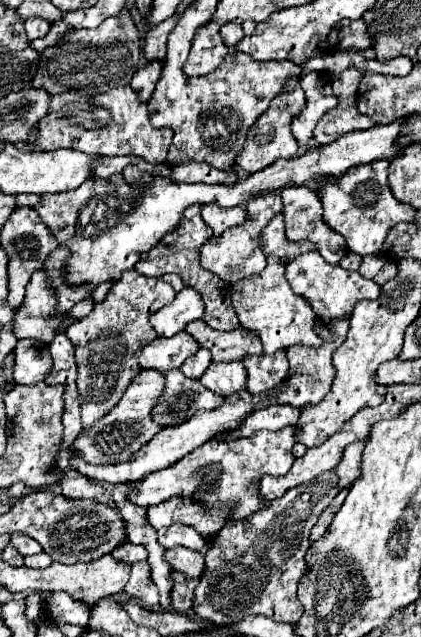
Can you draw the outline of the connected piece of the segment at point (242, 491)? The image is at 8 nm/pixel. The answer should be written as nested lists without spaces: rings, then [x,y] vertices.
[[[292,425],[278,431],[258,431],[252,437],[236,441],[210,439],[208,443],[190,451],[170,467],[154,471],[140,481],[128,483],[130,485],[128,499],[140,507],[158,505],[172,497],[192,499],[200,503],[204,509],[222,503],[232,503],[228,519],[230,521],[248,519],[256,511],[266,509],[270,505],[270,501],[258,495],[258,483],[262,475],[286,475],[286,471],[292,467],[294,463],[292,447],[296,445],[296,435],[298,429]]]

